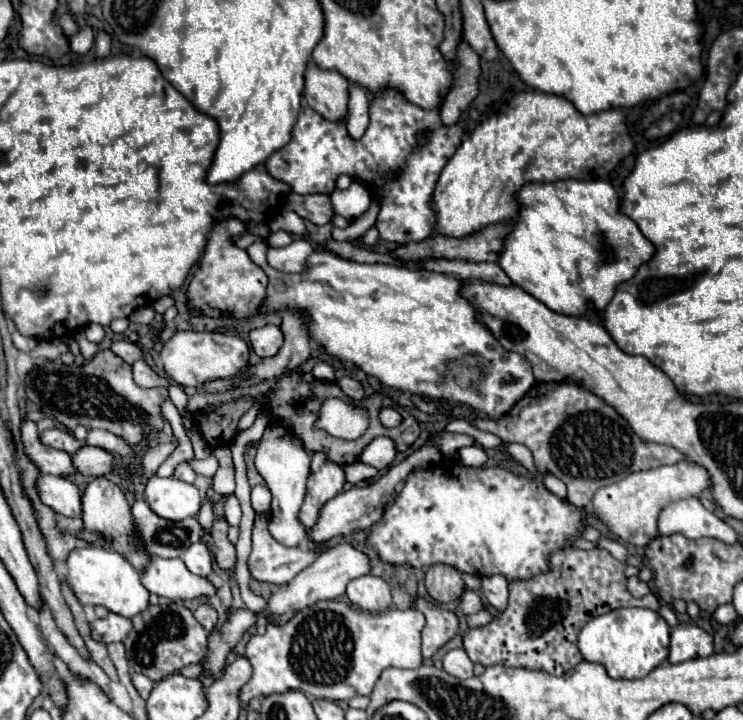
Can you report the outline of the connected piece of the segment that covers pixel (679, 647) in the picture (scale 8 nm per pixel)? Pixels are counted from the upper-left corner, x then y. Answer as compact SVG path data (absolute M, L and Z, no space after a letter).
M678 624L672 628L672 642L670 642L670 656L672 664L692 660L698 656L710 656L714 652L712 634L702 630L696 624Z

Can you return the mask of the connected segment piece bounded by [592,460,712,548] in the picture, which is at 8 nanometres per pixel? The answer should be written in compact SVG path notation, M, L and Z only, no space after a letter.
M684 460L672 466L634 472L620 482L600 488L592 500L592 508L596 518L600 518L614 536L618 536L622 542L634 548L644 548L650 540L658 536L658 516L662 508L666 508L676 500L698 496L702 490L708 490L710 486L712 478L708 476L708 470Z

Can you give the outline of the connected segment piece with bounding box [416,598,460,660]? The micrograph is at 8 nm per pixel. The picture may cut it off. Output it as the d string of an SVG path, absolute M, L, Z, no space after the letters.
M416 598L416 610L426 616L426 626L422 630L422 656L428 660L438 648L458 634L460 620L452 610L426 602L424 598Z

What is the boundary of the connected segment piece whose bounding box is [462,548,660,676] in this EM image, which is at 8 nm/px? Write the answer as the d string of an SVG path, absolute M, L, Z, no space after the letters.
M564 548L550 558L550 570L530 580L510 582L510 602L498 618L482 628L472 628L464 634L464 650L472 662L484 666L504 664L512 668L544 670L554 676L562 676L580 664L584 658L576 646L576 638L582 626L600 614L608 614L616 608L642 606L658 610L658 598L648 594L634 598L626 590L626 564L616 560L608 550L578 550Z

